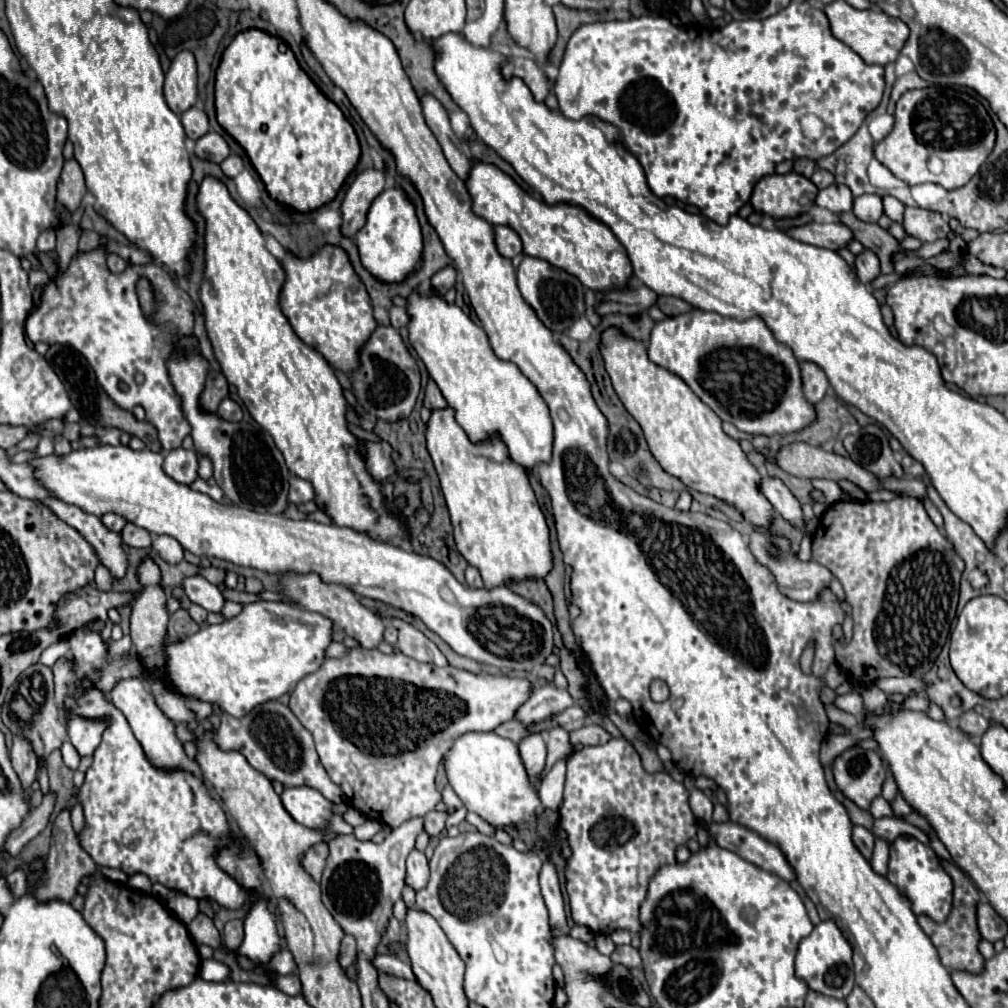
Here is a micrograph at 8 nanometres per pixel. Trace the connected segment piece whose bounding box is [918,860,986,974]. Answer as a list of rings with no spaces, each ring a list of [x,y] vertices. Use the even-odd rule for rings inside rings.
[[[940,860],[940,862],[942,862],[942,868],[950,874],[950,878],[954,882],[952,910],[950,910],[950,914],[944,922],[934,922],[930,916],[920,914],[918,924],[930,936],[934,946],[938,948],[938,954],[940,954],[942,964],[946,968],[962,970],[962,972],[970,972],[970,974],[980,974],[984,970],[984,962],[986,962],[984,956],[978,952],[978,942],[982,940],[982,936],[978,932],[978,918],[976,918],[976,908],[978,908],[978,902],[980,902],[980,894],[976,890],[976,886],[970,882],[970,878],[958,866],[954,866],[948,860]]]

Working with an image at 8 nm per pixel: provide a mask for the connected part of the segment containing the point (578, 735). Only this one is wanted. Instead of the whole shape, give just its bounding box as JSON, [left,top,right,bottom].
[570,726,612,746]

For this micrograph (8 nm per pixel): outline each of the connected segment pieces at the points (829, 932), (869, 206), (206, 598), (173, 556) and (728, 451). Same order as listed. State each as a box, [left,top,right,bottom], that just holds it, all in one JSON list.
[[796,920,854,1000],[852,194,884,222],[182,574,226,614],[152,536,182,564],[602,328,774,530]]

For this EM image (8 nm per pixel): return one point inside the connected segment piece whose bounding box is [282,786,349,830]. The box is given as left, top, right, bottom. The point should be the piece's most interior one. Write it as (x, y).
(308, 807)

